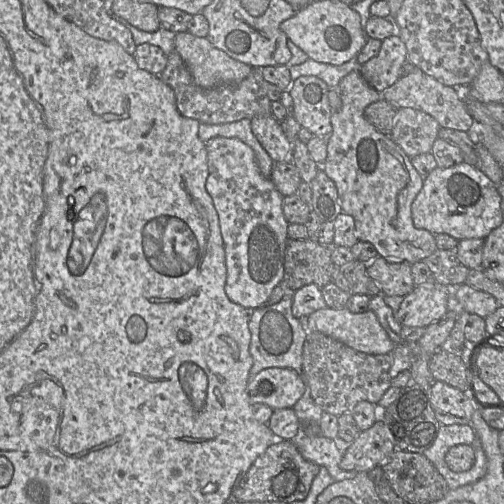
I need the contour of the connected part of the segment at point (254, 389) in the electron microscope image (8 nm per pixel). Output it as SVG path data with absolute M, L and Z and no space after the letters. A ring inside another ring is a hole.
M266 368L247 385L251 405L261 403L272 409L293 408L304 391L303 375L291 368Z

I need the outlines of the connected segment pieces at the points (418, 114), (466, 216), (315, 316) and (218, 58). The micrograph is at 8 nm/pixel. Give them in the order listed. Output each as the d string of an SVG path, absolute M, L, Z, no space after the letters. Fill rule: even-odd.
M408 107L398 108L389 137L413 157L431 152L440 125L429 114Z
M465 162L431 171L412 202L411 215L415 228L425 229L433 235L448 234L458 241L485 239L503 222L497 186L479 168Z
M329 307L319 309L303 320L308 332L320 332L350 348L371 355L392 353L396 344L380 324L376 314L368 310L365 313L353 313L348 308L331 309Z
M188 31L178 32L174 45L194 82L202 88L237 85L253 70L250 65L214 47L207 37L197 37Z

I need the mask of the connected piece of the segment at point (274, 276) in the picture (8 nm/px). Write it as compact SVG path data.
M217 136L207 141L205 146L209 172L205 188L217 211L224 241L227 269L225 293L234 303L254 310L266 304L273 289L284 278L284 256L288 239L288 222L282 210L284 196L269 178L261 174L252 148L241 140Z

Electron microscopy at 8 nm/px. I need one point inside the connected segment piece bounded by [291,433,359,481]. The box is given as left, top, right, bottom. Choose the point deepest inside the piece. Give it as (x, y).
(325, 452)

